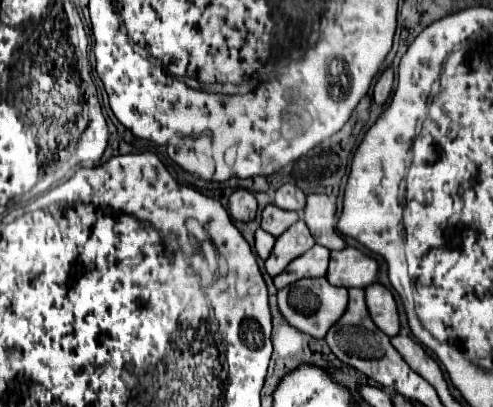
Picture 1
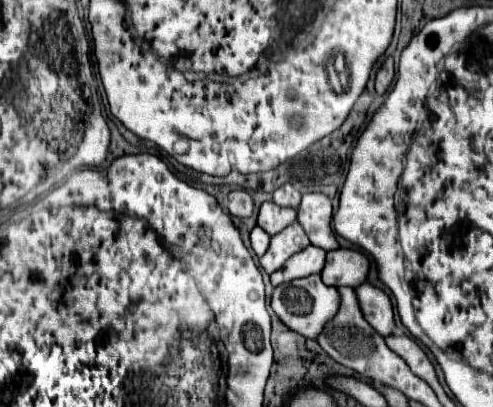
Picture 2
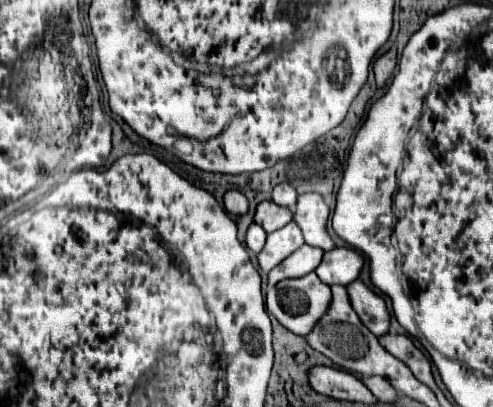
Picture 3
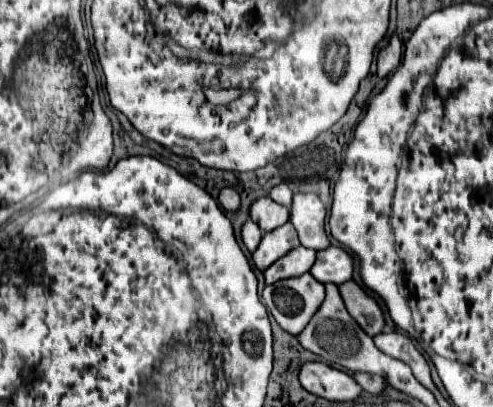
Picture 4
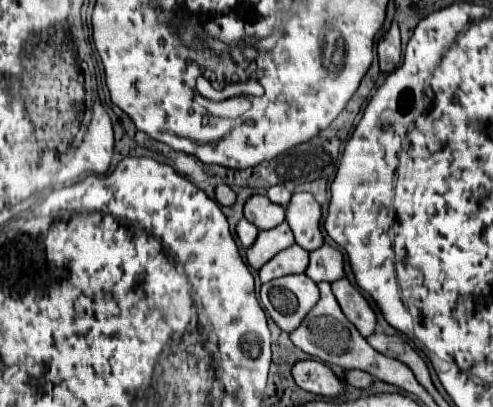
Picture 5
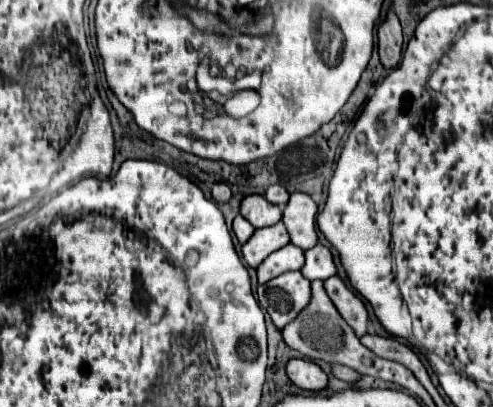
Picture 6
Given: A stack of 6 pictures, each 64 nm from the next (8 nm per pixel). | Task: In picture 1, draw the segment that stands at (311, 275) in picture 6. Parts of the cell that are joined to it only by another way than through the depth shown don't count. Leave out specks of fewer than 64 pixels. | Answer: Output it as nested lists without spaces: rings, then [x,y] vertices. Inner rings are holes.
[[[348,246],[344,250],[332,252],[326,278],[332,286],[366,288],[378,280],[378,270],[378,260],[360,252],[354,246]]]

